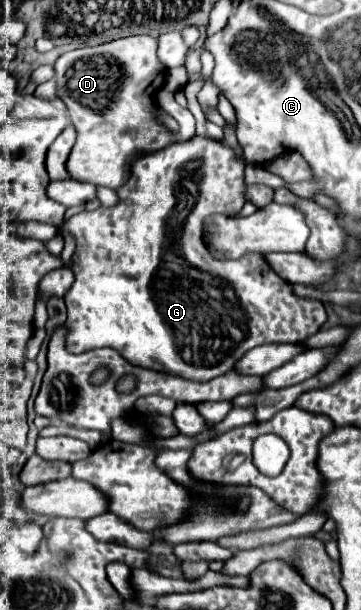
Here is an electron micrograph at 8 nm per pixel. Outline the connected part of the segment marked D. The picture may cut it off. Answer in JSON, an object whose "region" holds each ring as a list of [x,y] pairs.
{"region":[[[139,34],[129,38],[119,38],[101,46],[93,48],[79,48],[71,50],[57,58],[53,64],[55,78],[57,78],[57,96],[63,100],[63,104],[69,110],[69,118],[77,130],[77,142],[71,150],[67,170],[73,180],[91,182],[95,186],[107,186],[107,188],[121,188],[129,176],[131,176],[131,164],[135,158],[163,150],[177,142],[175,134],[157,118],[157,106],[155,106],[155,94],[163,86],[163,80],[167,78],[167,68],[157,58],[157,40]]]}

